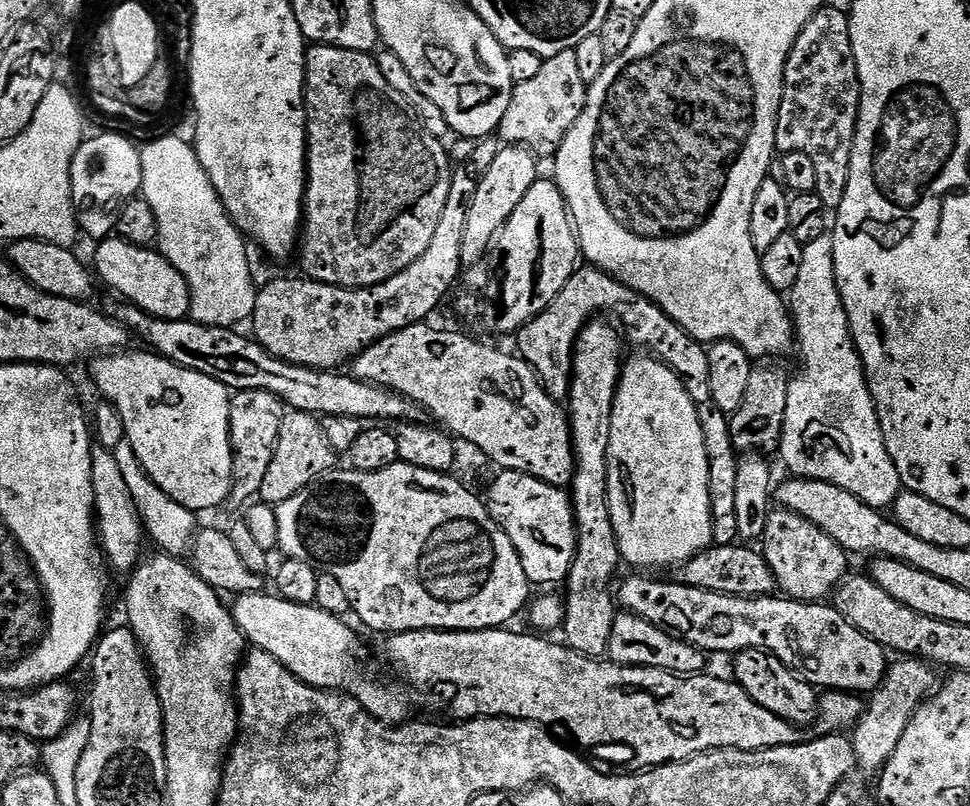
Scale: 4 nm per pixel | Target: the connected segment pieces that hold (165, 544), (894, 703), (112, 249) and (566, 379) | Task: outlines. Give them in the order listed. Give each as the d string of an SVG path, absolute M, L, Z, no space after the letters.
M128 443L119 444L116 449L116 461L126 477L126 487L134 498L134 506L138 506L140 521L144 524L144 530L149 541L157 544L161 553L169 556L183 557L191 549L198 531L197 513L192 512L186 506L174 502L164 493L155 482L146 474L146 470L138 462L134 450Z
M900 658L897 661L897 664L895 661L889 667L880 687L867 697L864 714L850 736L857 765L873 774L879 773L894 754L898 742L902 742L902 734L906 734L906 726L911 722L912 715L934 688L933 669L923 659Z
M105 238L99 243L95 245L96 247L96 268L94 264L94 272L97 277L100 276L105 280L106 283L109 284L110 287L113 288L114 291L120 295L120 298L123 298L127 303L133 304L134 306L138 306L143 310L147 316L157 316L158 318L162 318L163 320L187 320L189 319L190 313L192 311L192 295L190 294L190 290L188 289L188 283L186 282L186 278L182 278L182 274L178 270L174 270L174 266L170 261L168 261L165 256L160 255L159 251L153 250L152 248L139 248L138 246L134 246L130 242L126 242L125 240L119 238Z
M595 266L577 267L572 277L566 282L566 286L562 286L562 290L554 298L554 302L550 302L550 306L546 306L546 310L542 310L542 314L538 314L530 322L526 322L523 328L515 333L514 340L516 340L517 346L520 347L520 352L518 352L519 359L525 360L535 370L536 376L542 382L546 394L550 394L550 398L561 402L567 401L568 391L572 385L572 351L576 348L576 338L580 335L580 331L584 329L585 324L597 314L611 314L615 317L622 325L623 335L626 337L629 345L637 344L640 347L637 349L647 350L657 360L670 365L684 380L684 385L690 394L690 398L694 398L696 403L698 418L702 422L702 430L706 438L706 454L708 455L708 465L710 466L712 539L716 544L733 543L738 537L736 489L738 487L738 466L740 465L740 460L730 434L729 417L722 410L718 410L718 406L714 406L714 398L710 394L710 358L708 357L708 348L701 341L695 340L685 328L678 326L678 322L674 322L674 318L667 316L652 301L652 297L644 296L642 293L634 291L629 284L622 283L617 277L604 272L601 268Z

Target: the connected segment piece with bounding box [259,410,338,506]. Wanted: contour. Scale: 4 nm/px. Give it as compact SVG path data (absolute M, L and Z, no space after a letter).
M285 411L282 430L278 430L278 446L274 450L274 458L270 458L259 499L275 506L286 502L286 498L294 498L294 494L310 486L314 480L319 480L325 472L335 469L336 460L338 453L330 446L330 442L326 442L326 434L317 417L309 412Z

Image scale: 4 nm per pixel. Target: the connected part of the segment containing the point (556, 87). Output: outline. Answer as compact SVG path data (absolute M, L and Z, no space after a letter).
M575 51L547 57L536 77L515 85L511 90L512 97L500 120L499 139L504 144L523 144L540 158L555 157L566 134L570 134L574 122L578 122L578 114L582 114L588 97L588 85L582 82Z

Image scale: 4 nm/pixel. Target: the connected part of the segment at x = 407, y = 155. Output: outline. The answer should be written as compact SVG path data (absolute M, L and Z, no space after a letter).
M312 44L304 57L308 186L304 189L304 223L298 245L303 275L339 288L384 284L426 254L426 246L442 222L446 198L450 198L453 161L448 161L445 141L434 138L410 102L382 78L375 55L333 44Z

